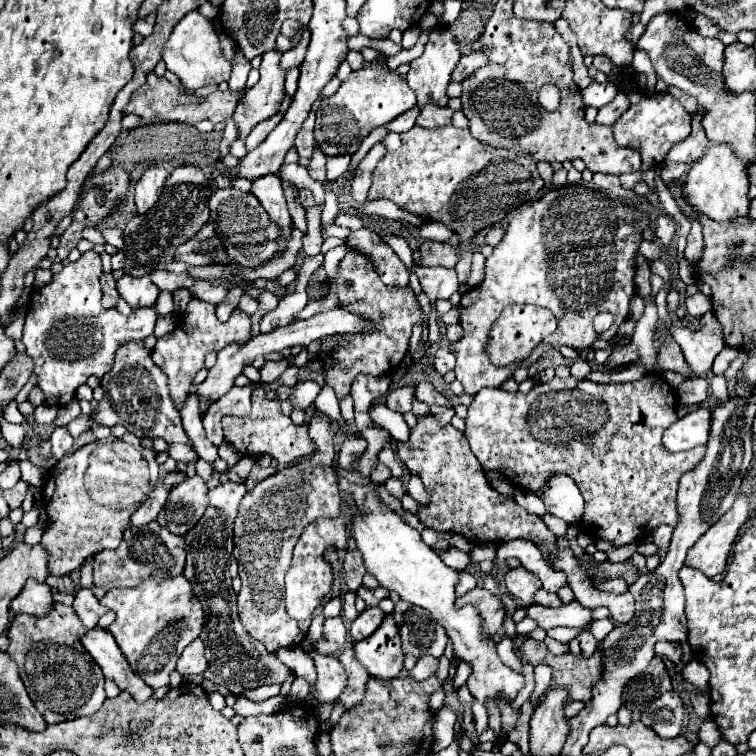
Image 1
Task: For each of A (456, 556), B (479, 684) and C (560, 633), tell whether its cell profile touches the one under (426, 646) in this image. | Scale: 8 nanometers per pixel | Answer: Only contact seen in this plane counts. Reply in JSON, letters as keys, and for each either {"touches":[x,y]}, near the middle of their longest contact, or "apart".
{"A":"apart","B":{"touches":[429,614]},"C":"apart"}

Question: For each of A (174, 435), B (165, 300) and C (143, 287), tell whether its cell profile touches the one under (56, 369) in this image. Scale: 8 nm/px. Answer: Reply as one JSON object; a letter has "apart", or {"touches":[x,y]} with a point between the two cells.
{"A":{"touches":[115,353]},"B":{"touches":[157,310]},"C":{"touches":[143,306]}}

